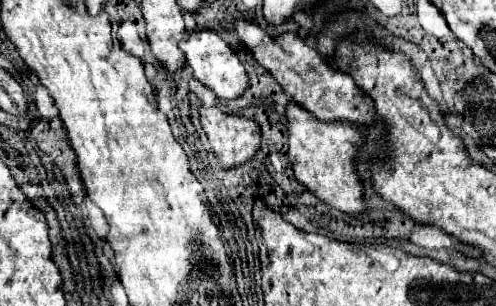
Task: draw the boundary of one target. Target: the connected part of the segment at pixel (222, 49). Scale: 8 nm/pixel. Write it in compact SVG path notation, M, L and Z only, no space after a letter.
M196 31L186 41L180 43L180 49L186 55L188 65L192 67L194 77L202 85L212 89L218 99L232 101L232 99L238 99L248 89L248 75L244 65L240 63L236 51L216 31Z

